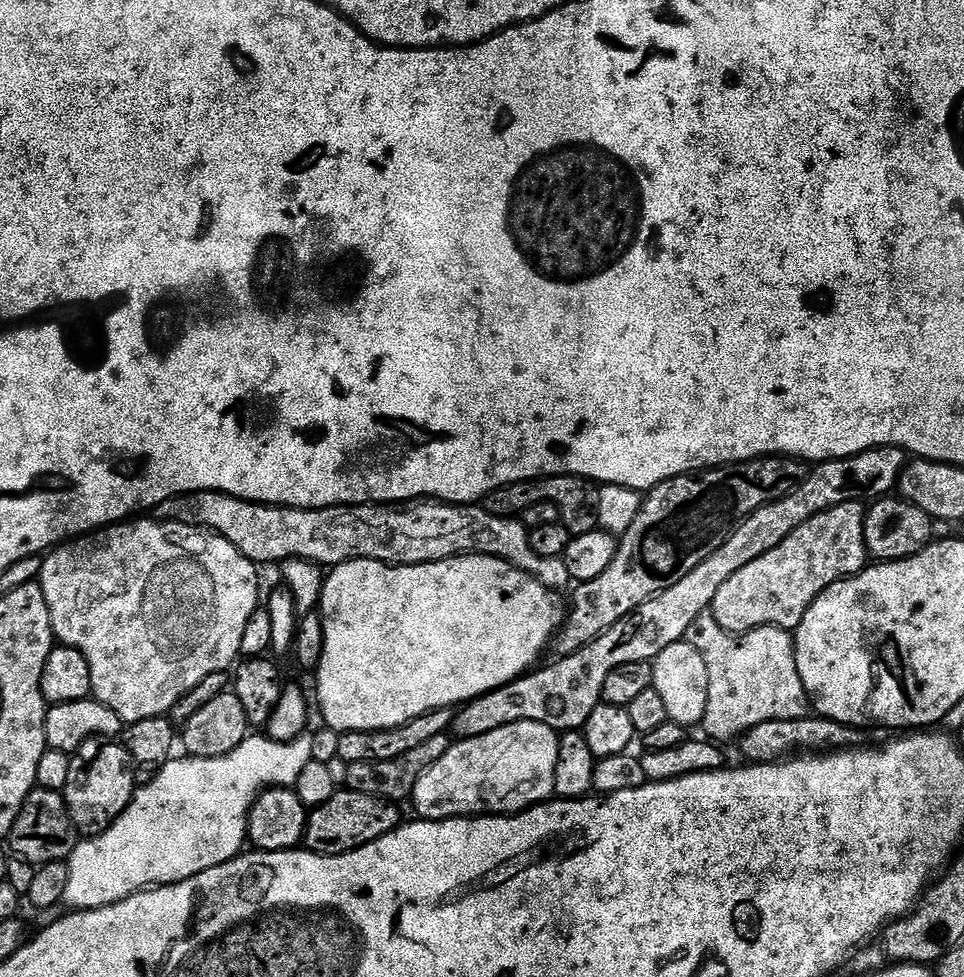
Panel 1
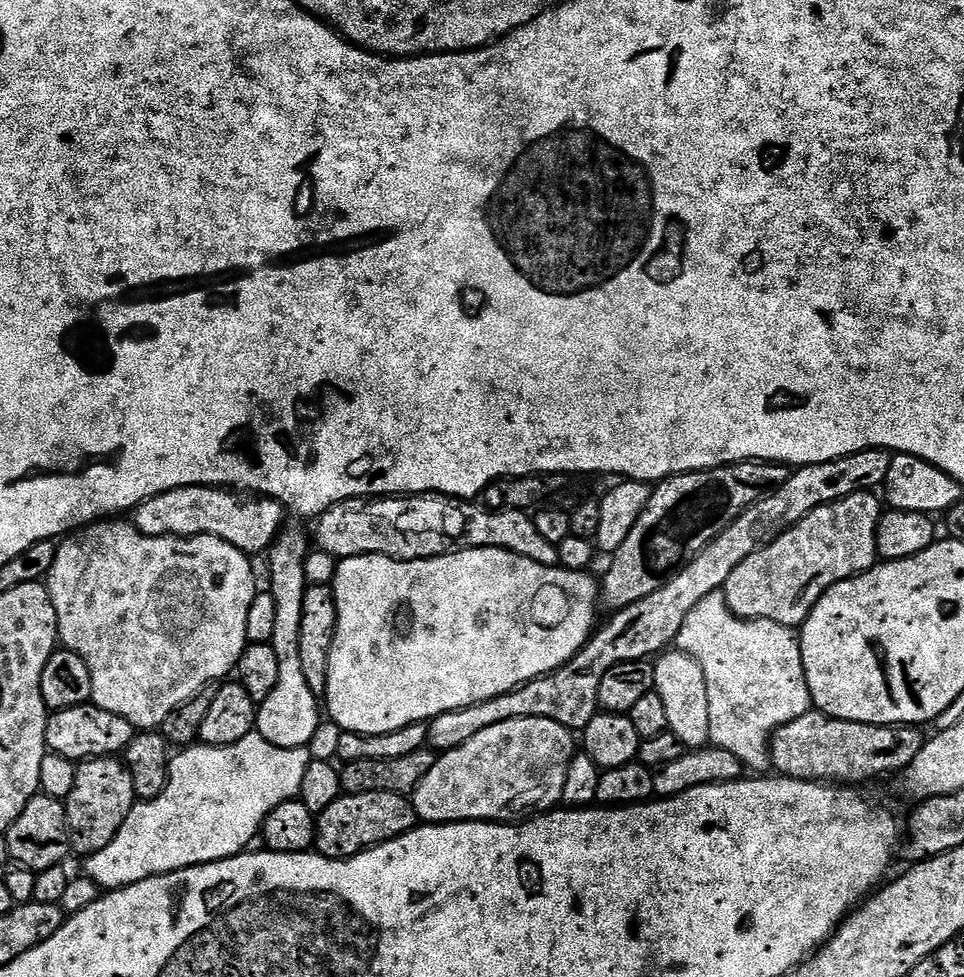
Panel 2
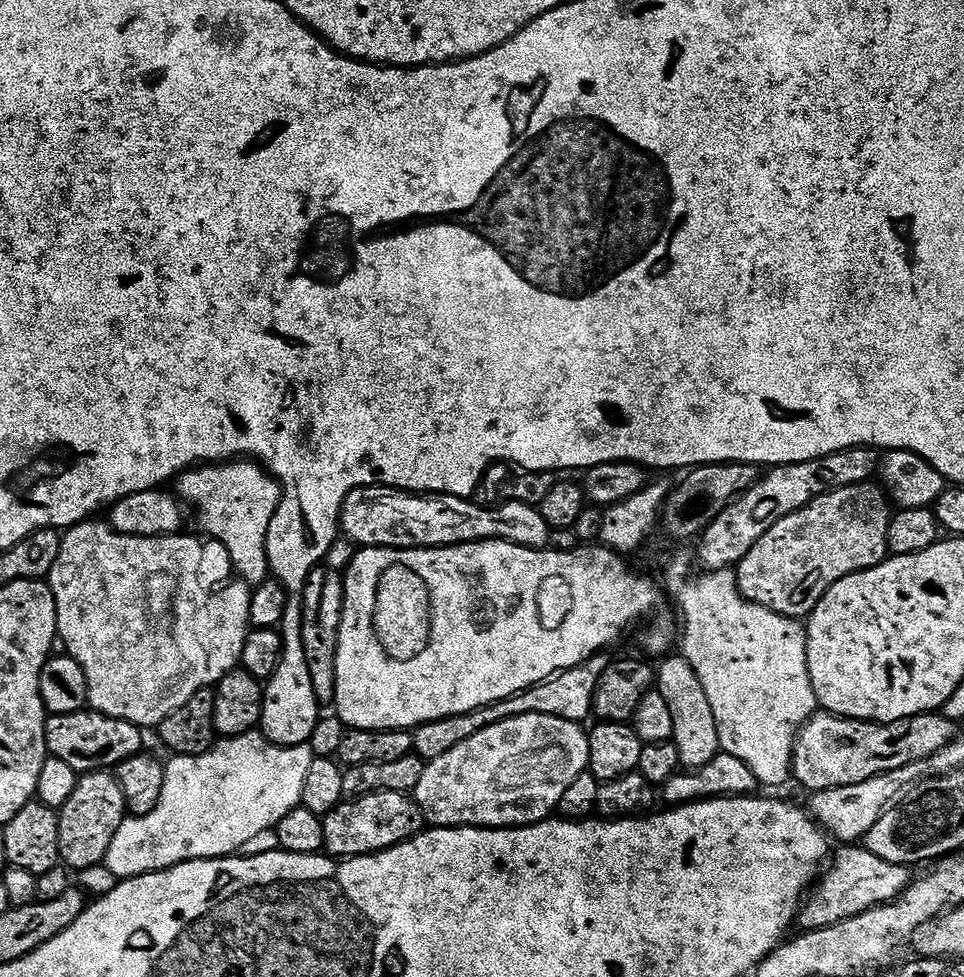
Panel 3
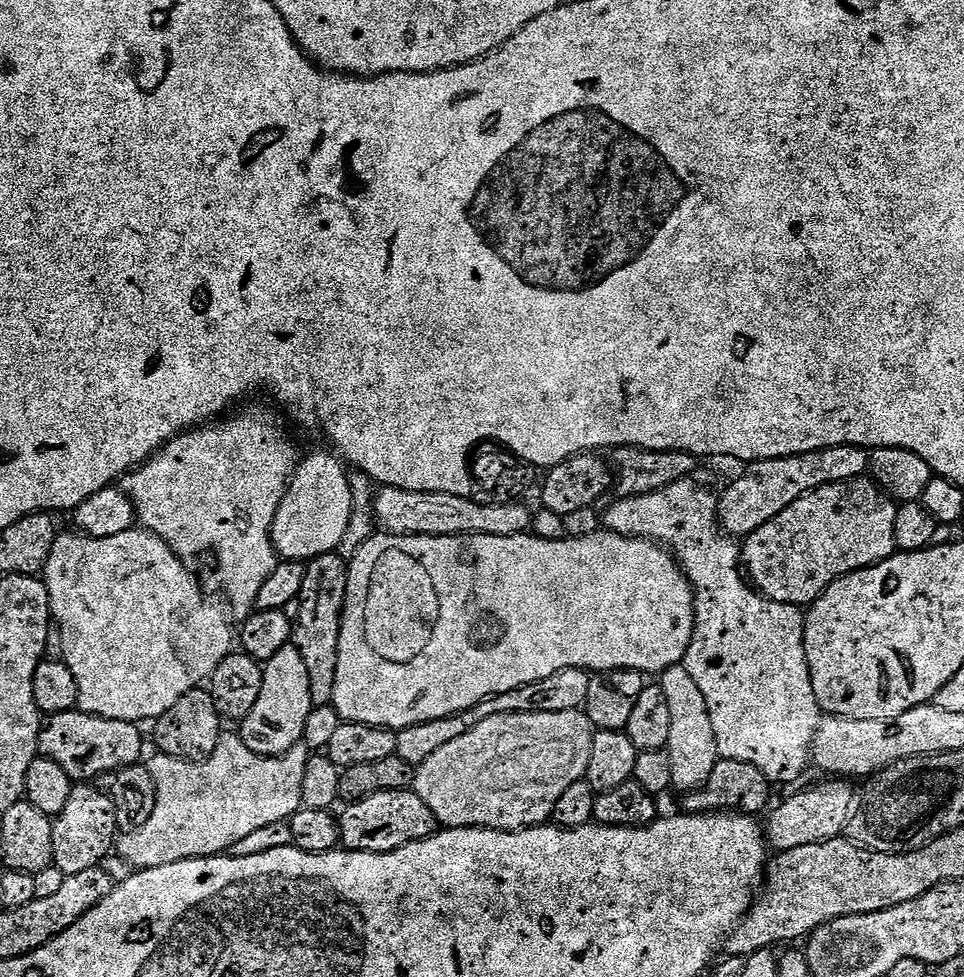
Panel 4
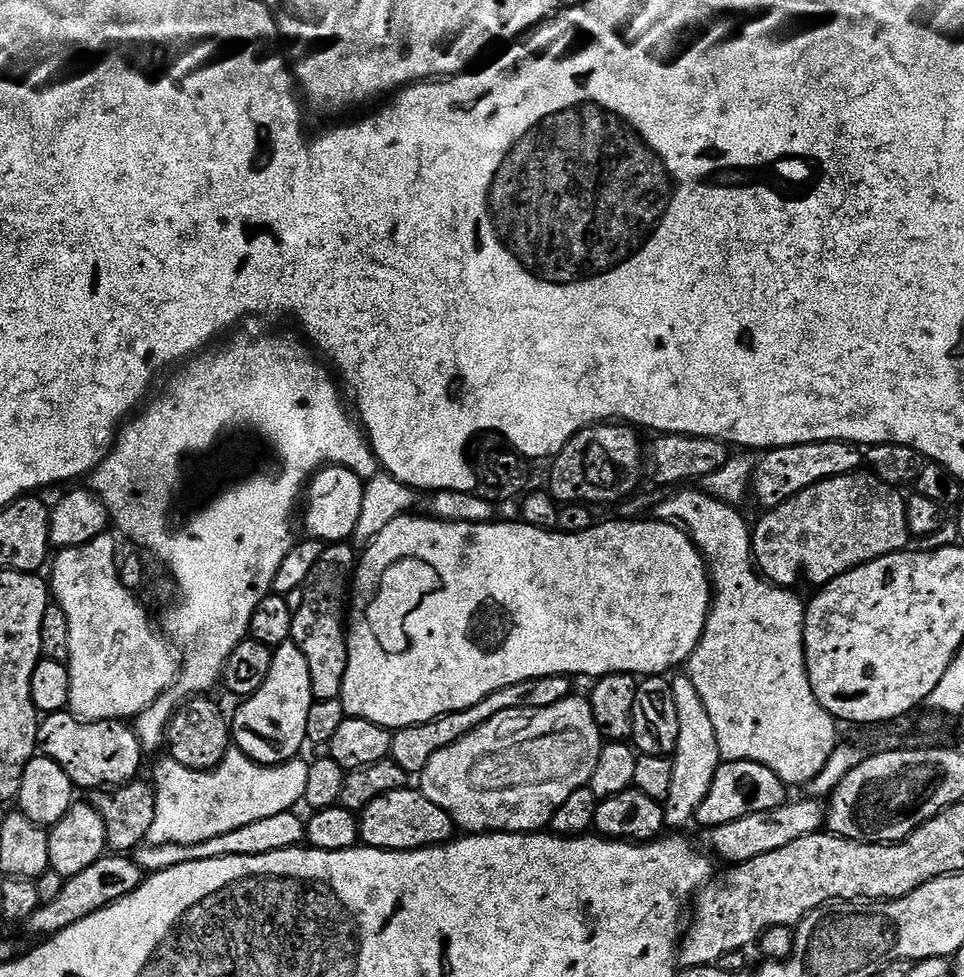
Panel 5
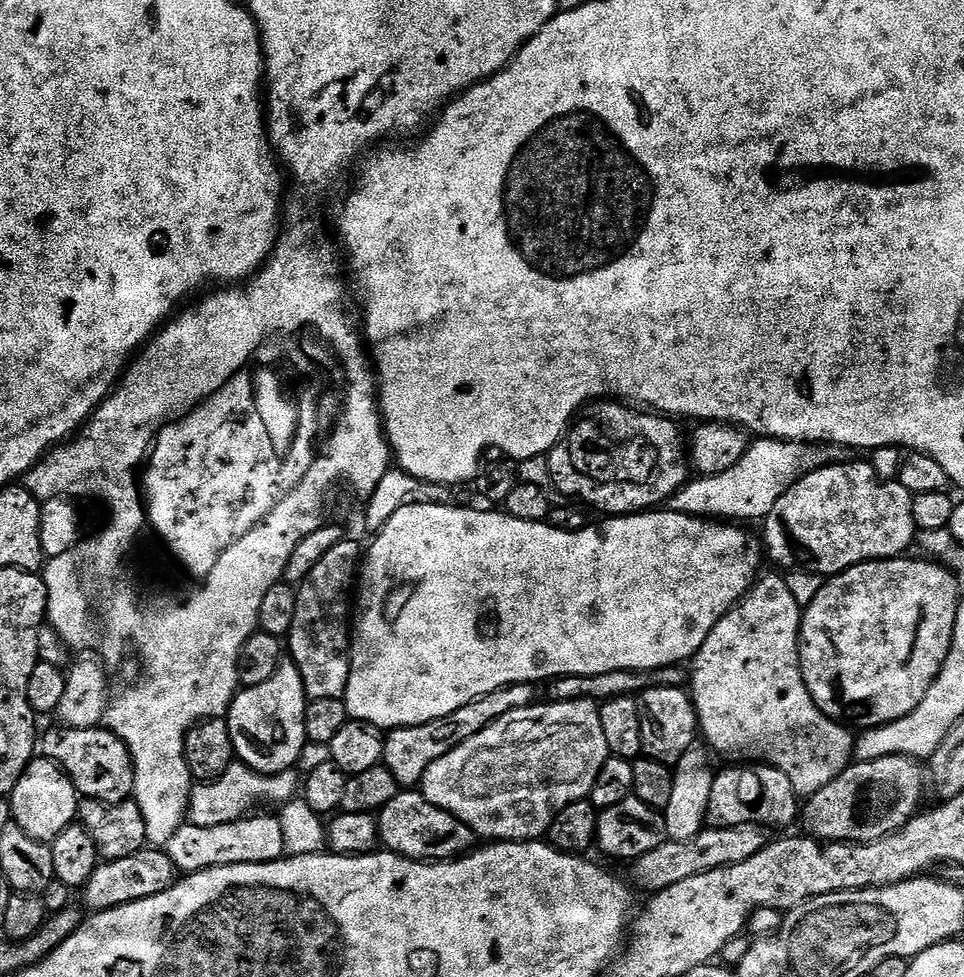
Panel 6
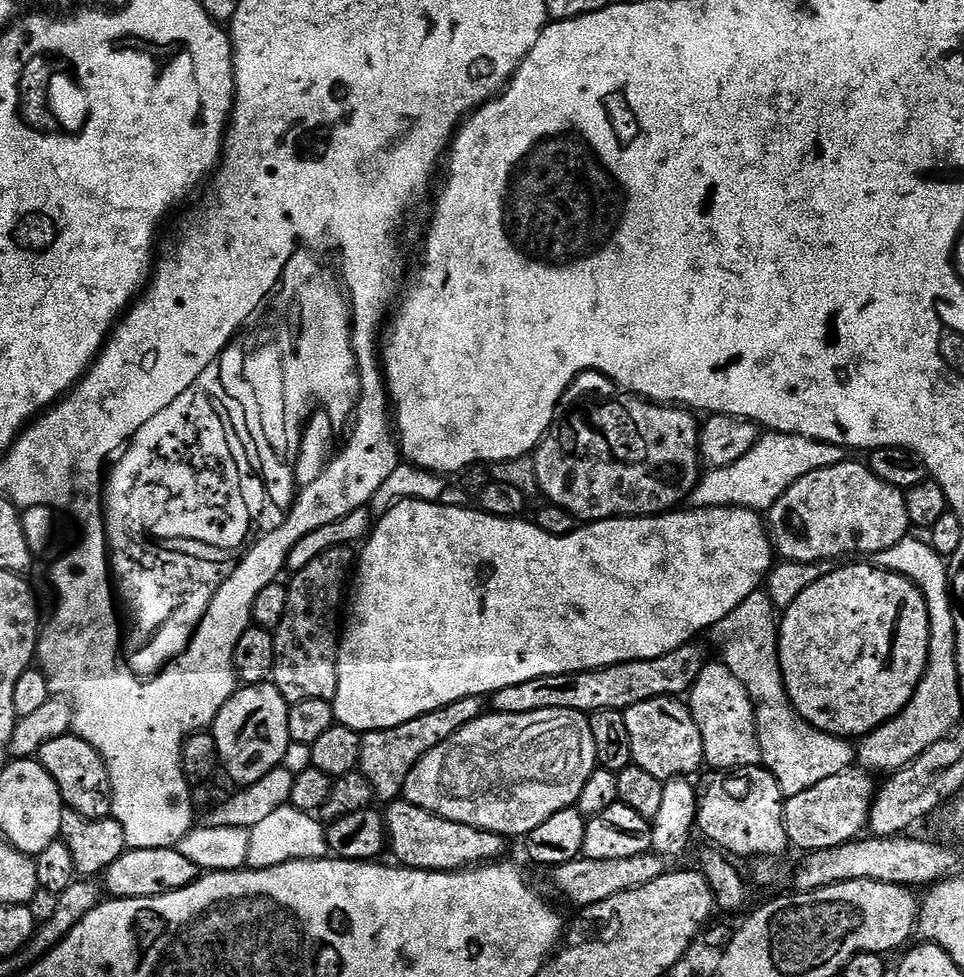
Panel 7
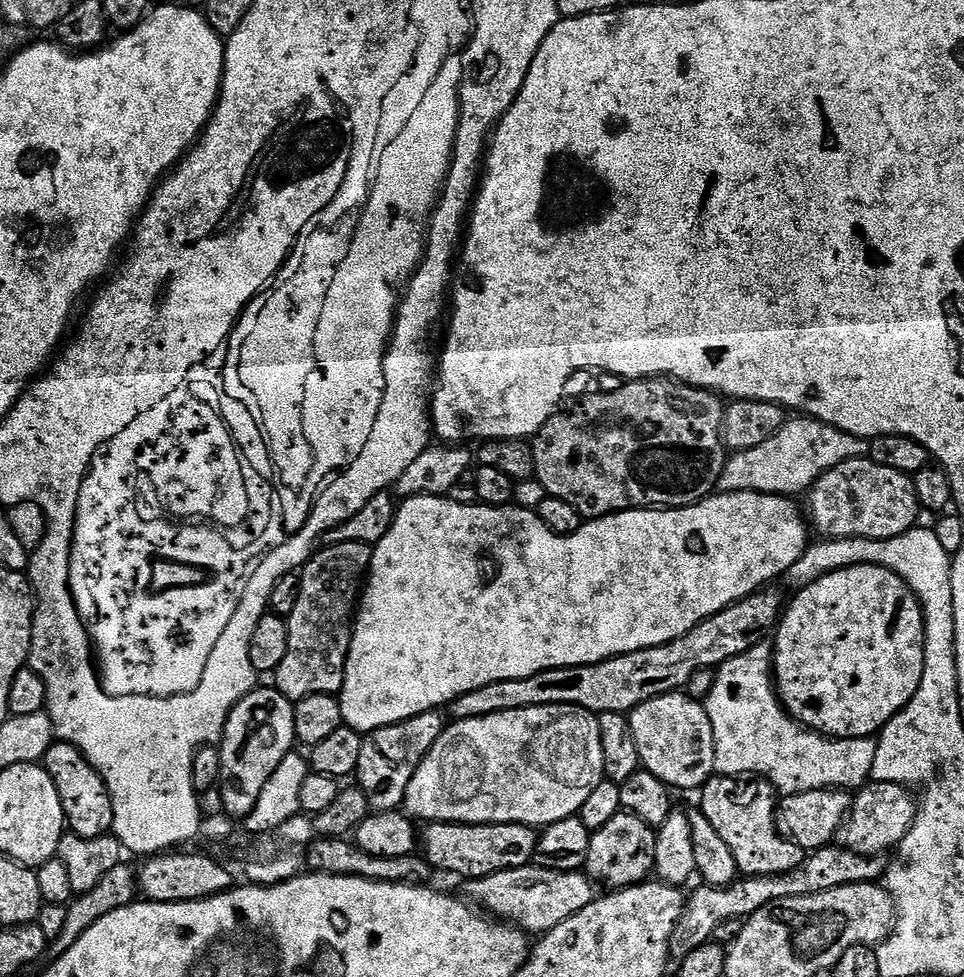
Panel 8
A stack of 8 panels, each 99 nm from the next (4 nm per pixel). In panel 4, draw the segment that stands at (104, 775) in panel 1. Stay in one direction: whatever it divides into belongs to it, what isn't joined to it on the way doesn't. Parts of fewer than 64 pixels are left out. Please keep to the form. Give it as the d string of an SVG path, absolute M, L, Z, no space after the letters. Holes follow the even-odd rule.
M80 782L75 785L66 806L52 822L54 834L53 865L62 870L64 876L82 874L82 870L99 868L108 855L113 855L118 839L116 811L111 796L103 787L92 782Z

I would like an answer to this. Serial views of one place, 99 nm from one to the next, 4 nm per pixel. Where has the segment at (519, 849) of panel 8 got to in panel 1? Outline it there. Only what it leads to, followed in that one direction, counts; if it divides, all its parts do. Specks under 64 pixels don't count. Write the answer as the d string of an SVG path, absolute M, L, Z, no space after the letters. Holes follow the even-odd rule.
M337 790L330 802L309 811L303 847L320 856L341 856L358 850L400 827L402 817L396 808L399 807L390 800L379 800L370 794Z

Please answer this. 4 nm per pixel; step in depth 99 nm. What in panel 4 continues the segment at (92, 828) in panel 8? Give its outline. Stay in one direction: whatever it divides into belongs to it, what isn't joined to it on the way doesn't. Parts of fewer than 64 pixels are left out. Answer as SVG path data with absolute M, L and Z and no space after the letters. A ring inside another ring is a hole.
M73 710L48 716L40 730L40 747L43 759L53 760L74 782L92 782L119 768L128 768L141 759L144 736L136 724L125 720L111 720L91 716L88 712Z

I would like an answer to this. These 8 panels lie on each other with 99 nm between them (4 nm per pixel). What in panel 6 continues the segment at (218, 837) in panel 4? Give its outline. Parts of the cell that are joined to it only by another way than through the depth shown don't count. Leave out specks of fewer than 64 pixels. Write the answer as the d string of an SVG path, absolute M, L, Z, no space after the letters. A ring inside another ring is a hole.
M234 762L221 774L218 780L200 782L193 787L192 795L188 801L187 819L191 821L193 825L234 823L236 820L247 817L253 810L259 809L256 807L258 807L259 804L266 803L267 800L273 800L276 806L283 805L297 795L298 780L296 784L296 774L295 771L289 770L287 772L280 772L276 776L266 776L263 772L255 772L253 768L248 767L248 765L243 762Z

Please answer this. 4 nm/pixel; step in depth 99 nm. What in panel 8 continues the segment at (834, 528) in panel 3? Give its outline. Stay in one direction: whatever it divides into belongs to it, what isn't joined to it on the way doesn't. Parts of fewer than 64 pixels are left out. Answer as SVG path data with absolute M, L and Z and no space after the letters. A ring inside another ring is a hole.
M871 458L847 460L834 466L812 483L806 499L806 516L811 527L829 540L840 536L867 540L894 538L917 527L919 520L916 519L922 515L915 479L909 473L890 470L890 466L882 466Z

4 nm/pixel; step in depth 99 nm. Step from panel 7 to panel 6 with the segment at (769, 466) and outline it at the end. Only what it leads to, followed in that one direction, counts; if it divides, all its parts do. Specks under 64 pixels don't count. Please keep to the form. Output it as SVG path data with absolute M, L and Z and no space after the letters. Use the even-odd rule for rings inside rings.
M756 438L749 443L746 454L730 466L730 470L689 479L668 499L666 508L669 512L715 518L720 522L760 522L770 514L770 510L774 510L774 502L778 502L778 498L782 498L782 494L793 488L805 474L843 461L845 456L845 449L839 446L813 446L807 442Z

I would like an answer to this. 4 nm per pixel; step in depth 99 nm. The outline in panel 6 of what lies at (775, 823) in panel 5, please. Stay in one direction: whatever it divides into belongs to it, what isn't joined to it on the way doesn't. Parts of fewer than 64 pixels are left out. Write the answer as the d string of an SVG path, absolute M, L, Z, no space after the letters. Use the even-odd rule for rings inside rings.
M758 824L711 827L705 827L687 838L665 839L664 843L654 846L654 850L631 861L631 879L634 884L636 879L635 887L645 888L645 893L655 894L669 888L674 882L706 874L715 868L729 868L732 864L746 862L746 858L754 858L754 854L758 854L770 843L769 829Z

